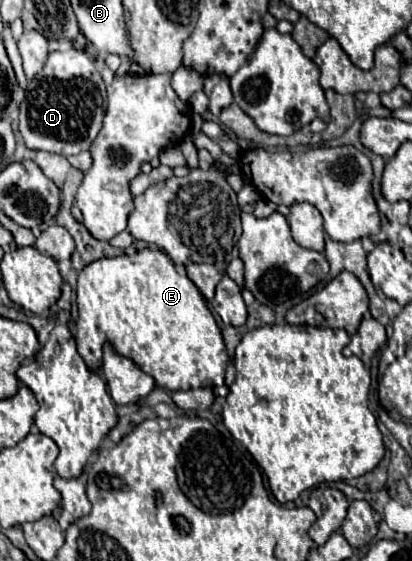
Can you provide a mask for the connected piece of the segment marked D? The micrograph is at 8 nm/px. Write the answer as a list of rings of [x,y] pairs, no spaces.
[[[52,51],[42,71],[28,81],[26,99],[20,103],[18,129],[32,151],[78,155],[86,151],[106,115],[106,85],[84,51]]]

